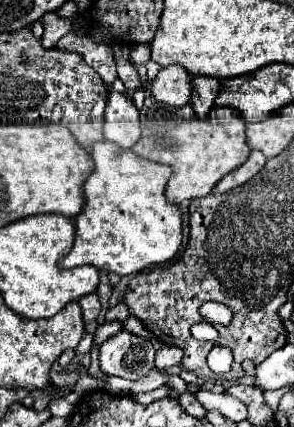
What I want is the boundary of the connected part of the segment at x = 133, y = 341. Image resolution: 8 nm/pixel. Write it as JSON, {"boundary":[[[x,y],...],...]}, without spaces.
{"boundary":[[[125,330],[117,332],[99,346],[99,364],[103,374],[139,380],[147,376],[155,362],[155,348],[147,338]]]}

